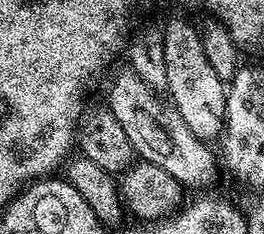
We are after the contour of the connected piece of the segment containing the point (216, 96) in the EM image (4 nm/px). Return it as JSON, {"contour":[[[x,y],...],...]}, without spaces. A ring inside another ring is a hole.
{"contour":[[[172,17],[163,22],[166,57],[166,93],[170,104],[182,115],[186,127],[194,131],[196,140],[215,142],[224,131],[226,111],[226,85],[210,67],[202,47],[200,30],[184,17]],[[172,96],[172,97],[171,97]]]}

